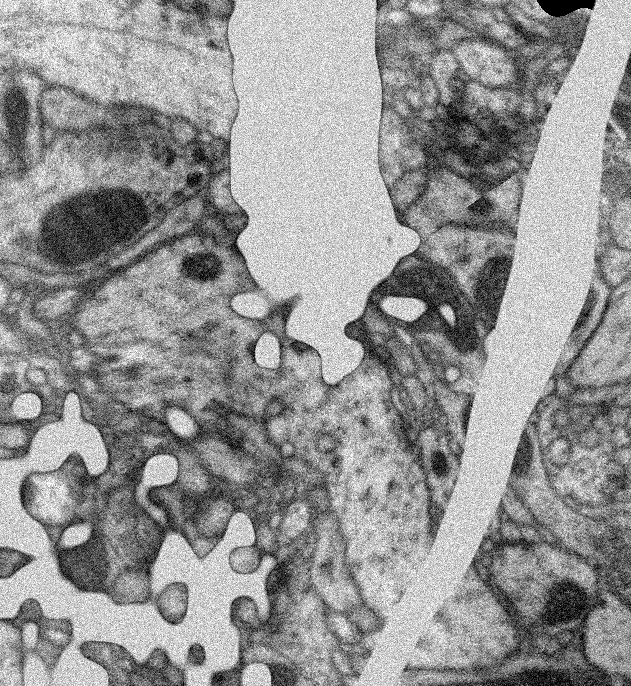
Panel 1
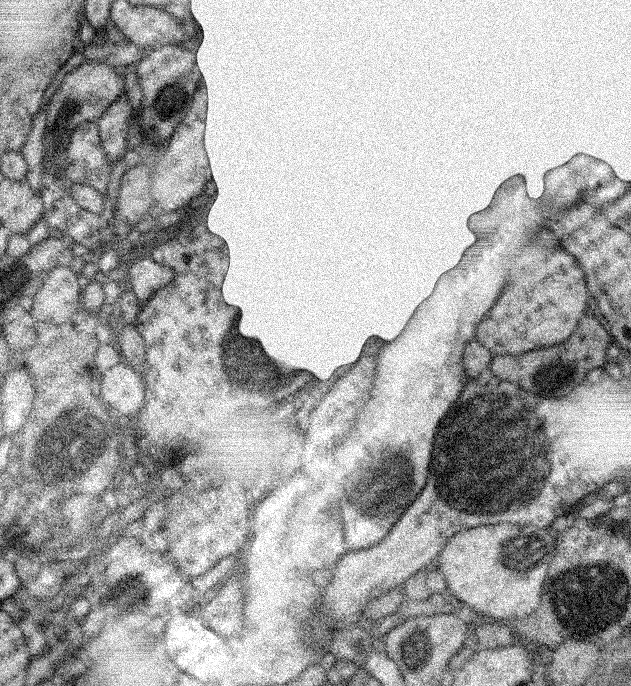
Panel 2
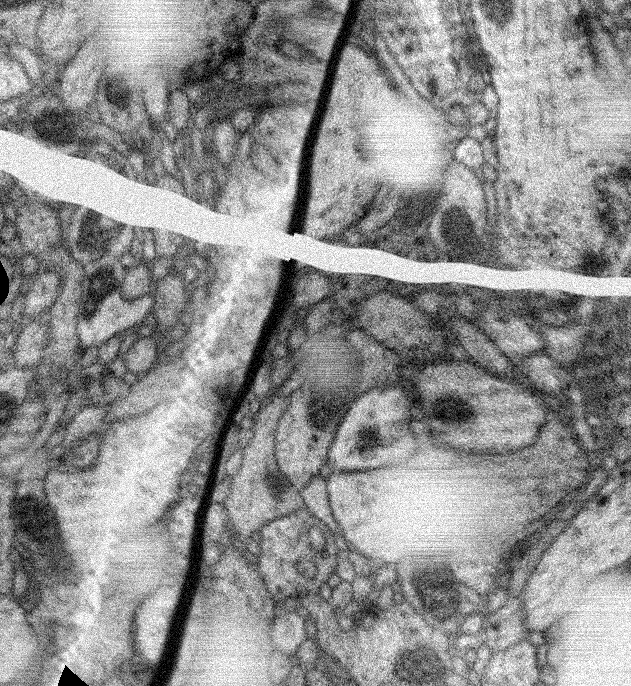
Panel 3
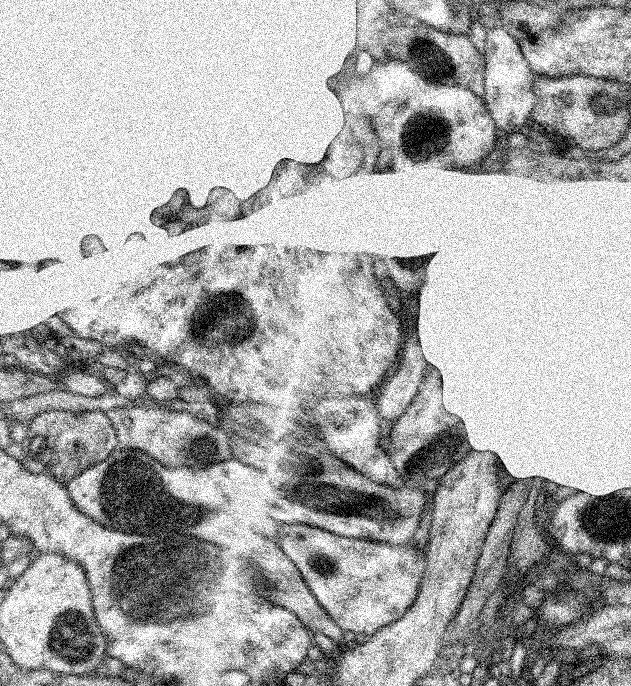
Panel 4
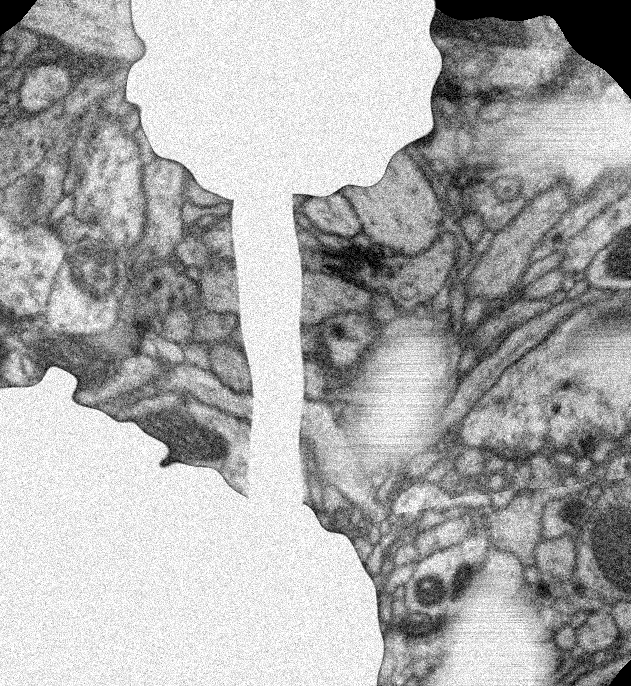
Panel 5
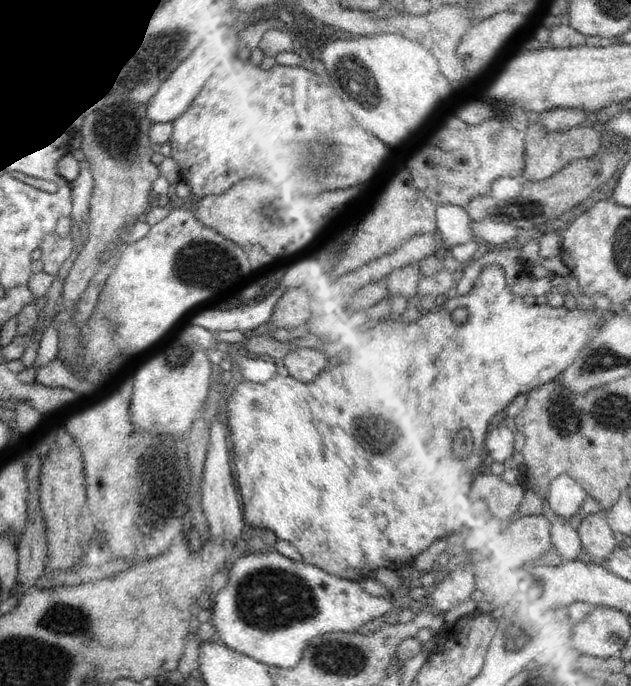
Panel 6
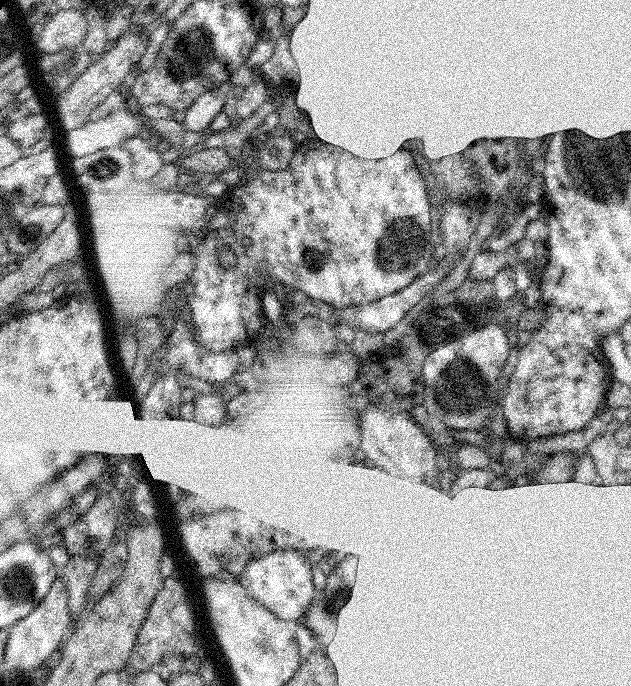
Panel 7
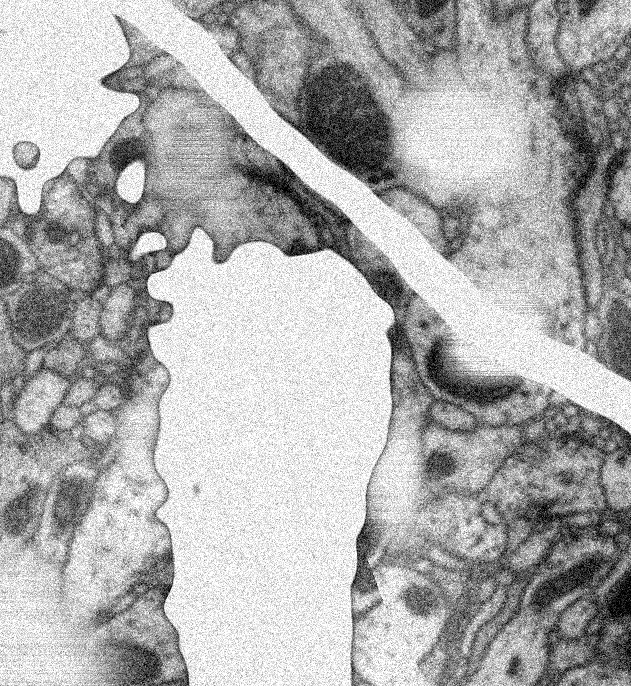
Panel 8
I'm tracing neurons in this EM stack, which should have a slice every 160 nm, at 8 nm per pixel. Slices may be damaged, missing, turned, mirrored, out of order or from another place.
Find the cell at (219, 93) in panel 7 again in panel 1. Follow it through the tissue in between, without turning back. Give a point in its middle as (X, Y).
(6, 435)

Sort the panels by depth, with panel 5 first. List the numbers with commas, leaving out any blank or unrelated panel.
5, 7, 3, 1, 8, 6, 4, 2

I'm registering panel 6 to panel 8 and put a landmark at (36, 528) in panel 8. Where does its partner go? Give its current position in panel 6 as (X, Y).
(599, 393)

